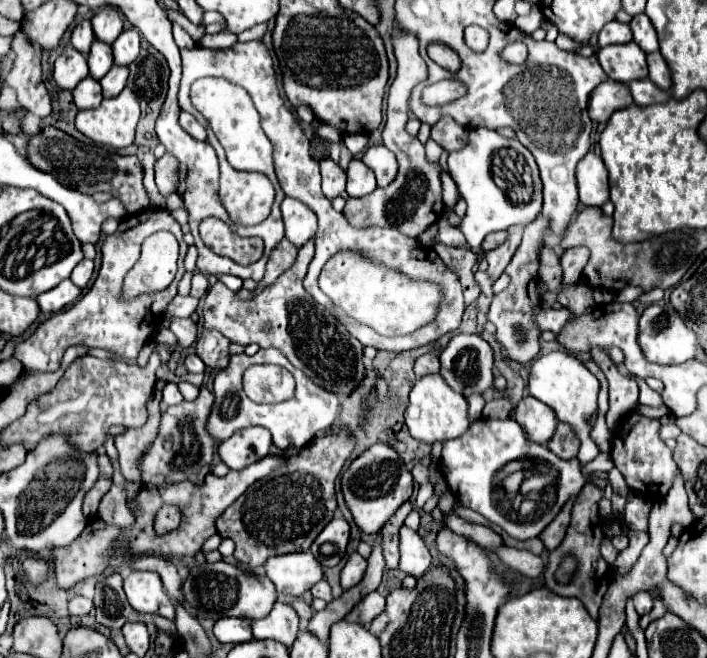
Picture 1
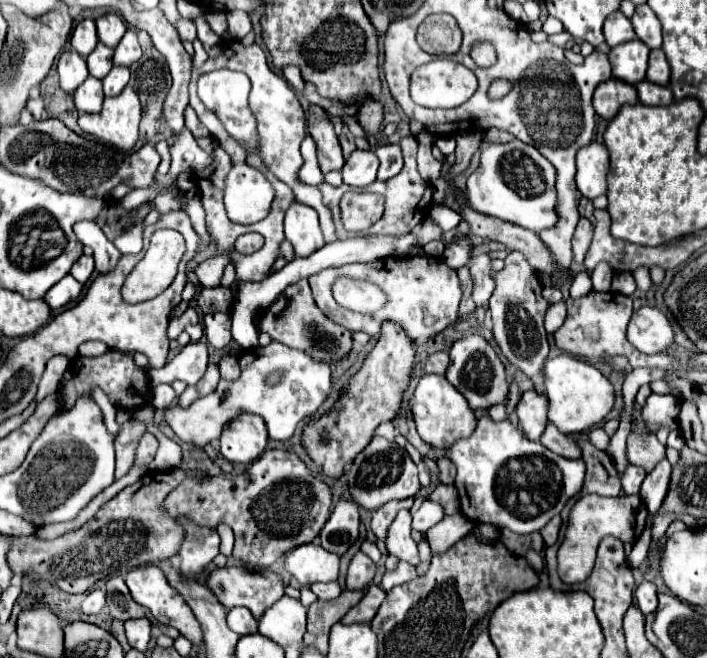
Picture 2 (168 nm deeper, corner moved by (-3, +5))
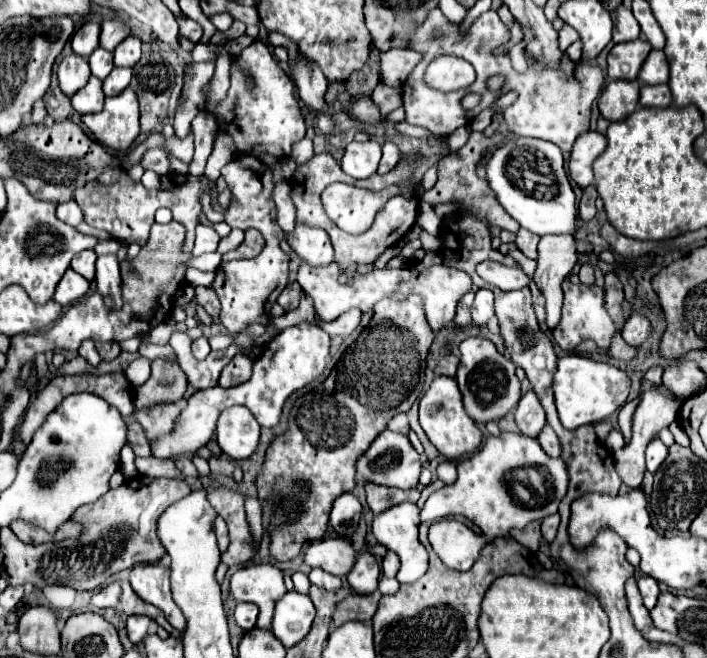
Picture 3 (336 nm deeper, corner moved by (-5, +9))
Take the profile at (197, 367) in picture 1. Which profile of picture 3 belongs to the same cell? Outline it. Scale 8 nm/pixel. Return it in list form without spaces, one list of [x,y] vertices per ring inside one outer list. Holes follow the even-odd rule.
[[[205,336],[193,342],[193,356],[195,356],[197,360],[205,360],[209,352],[211,352],[211,348],[209,348],[209,342],[207,342]]]

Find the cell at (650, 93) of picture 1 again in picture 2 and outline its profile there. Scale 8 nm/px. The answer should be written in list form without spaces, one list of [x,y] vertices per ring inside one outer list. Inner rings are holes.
[[[643,80],[635,88],[637,88],[641,104],[647,104],[647,106],[669,106],[673,102],[673,94],[671,94],[671,90],[667,86],[659,86],[659,84],[651,84],[651,82]]]

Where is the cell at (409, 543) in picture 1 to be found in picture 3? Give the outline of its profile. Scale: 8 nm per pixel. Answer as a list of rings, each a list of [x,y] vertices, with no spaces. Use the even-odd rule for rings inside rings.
[[[403,502],[401,506],[393,506],[393,508],[381,512],[379,516],[375,516],[373,526],[371,526],[377,542],[387,546],[401,558],[401,570],[397,572],[397,580],[401,584],[413,584],[427,570],[427,550],[419,542],[417,526],[419,526],[419,508],[417,508],[417,504],[411,504],[411,502]]]

